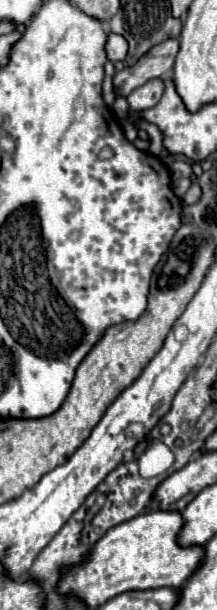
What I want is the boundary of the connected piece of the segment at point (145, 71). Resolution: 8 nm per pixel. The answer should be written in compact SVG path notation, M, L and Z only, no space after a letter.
M167 39L159 45L155 45L143 59L139 59L131 67L123 67L121 71L115 71L113 75L113 91L119 97L127 97L133 89L141 87L149 79L163 77L173 71L175 55L179 51L179 41L177 39Z

